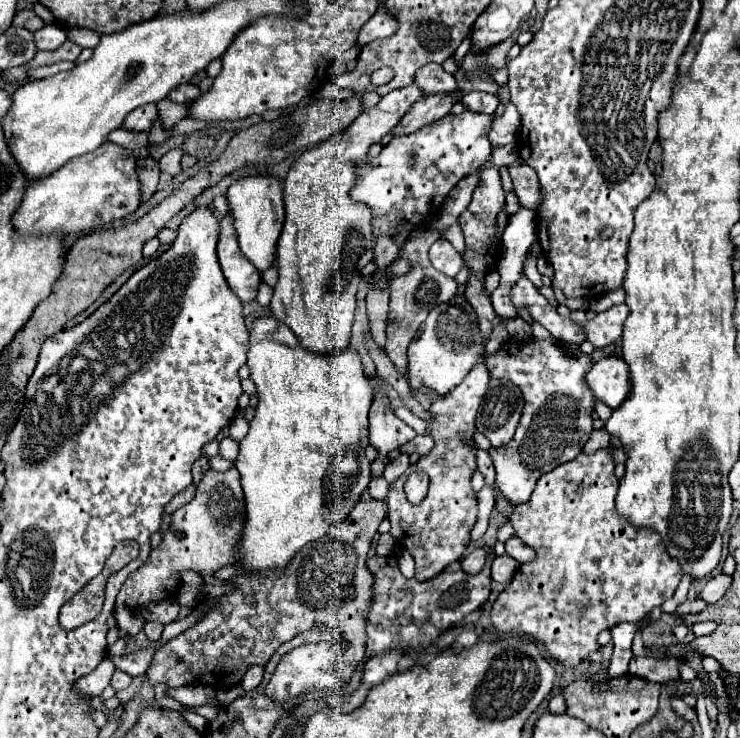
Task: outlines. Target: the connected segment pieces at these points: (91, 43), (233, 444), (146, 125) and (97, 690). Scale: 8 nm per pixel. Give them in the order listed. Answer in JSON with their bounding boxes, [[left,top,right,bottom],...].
[[67,29,100,49],[219,437,239,459],[123,103,157,133],[77,657,115,697]]

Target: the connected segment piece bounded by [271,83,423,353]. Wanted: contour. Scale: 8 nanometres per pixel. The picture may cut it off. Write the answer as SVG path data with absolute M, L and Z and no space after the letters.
M413 83L409 87L395 89L381 97L381 101L365 109L341 137L331 137L317 147L305 151L291 167L285 183L283 183L283 199L285 199L285 225L277 241L277 259L275 265L279 269L279 281L275 285L275 293L271 299L271 313L281 319L285 325L297 333L301 345L313 349L315 353L335 353L349 343L351 323L355 311L355 293L365 275L365 267L373 257L373 233L371 233L371 213L367 205L355 203L349 197L349 189L355 185L355 169L357 159L367 157L371 143L379 141L387 131L391 131L399 119L411 109L413 101L423 97L423 91Z

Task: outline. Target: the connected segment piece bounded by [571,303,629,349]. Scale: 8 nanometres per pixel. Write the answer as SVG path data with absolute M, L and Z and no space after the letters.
M625 303L613 305L603 313L597 313L595 319L588 321L584 311L573 311L571 319L587 333L587 341L591 341L597 349L621 339L623 323L629 315L629 307Z

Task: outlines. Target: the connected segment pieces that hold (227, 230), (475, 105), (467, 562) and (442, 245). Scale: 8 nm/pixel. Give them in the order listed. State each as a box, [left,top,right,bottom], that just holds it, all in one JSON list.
[[217,215,261,301],[461,91,499,115],[461,549,487,575],[429,237,463,277]]

